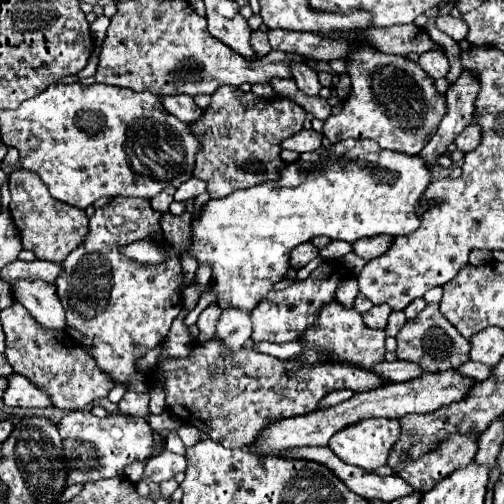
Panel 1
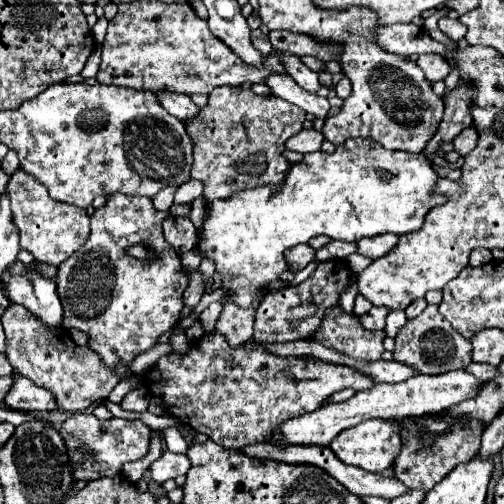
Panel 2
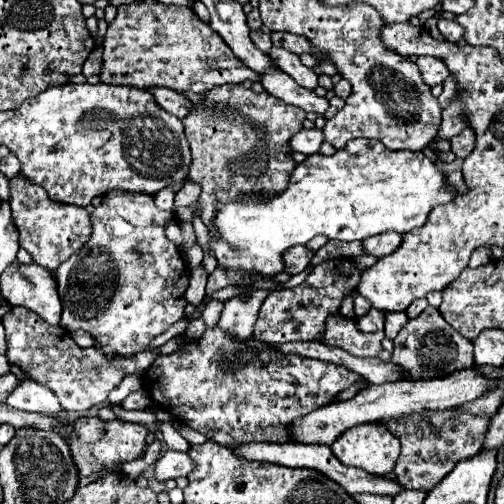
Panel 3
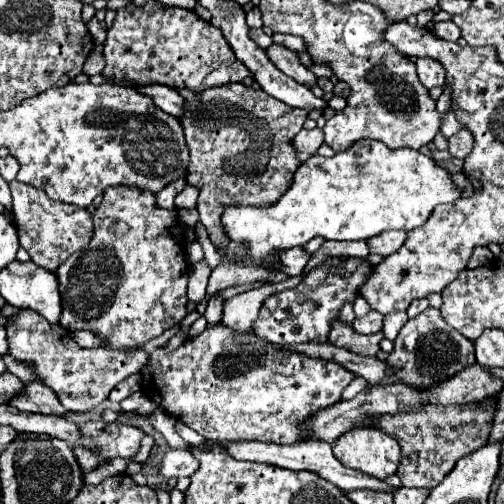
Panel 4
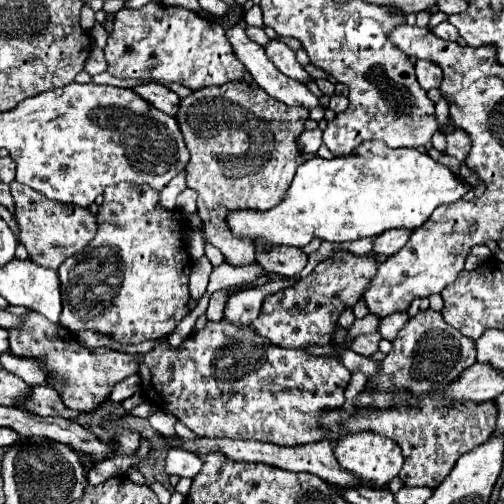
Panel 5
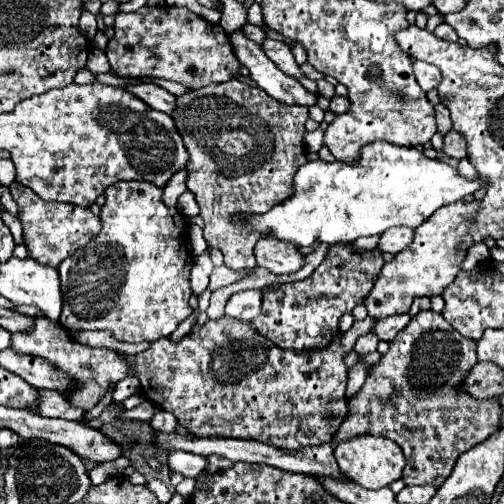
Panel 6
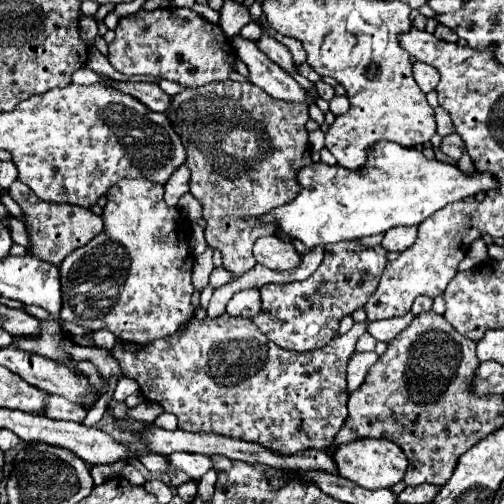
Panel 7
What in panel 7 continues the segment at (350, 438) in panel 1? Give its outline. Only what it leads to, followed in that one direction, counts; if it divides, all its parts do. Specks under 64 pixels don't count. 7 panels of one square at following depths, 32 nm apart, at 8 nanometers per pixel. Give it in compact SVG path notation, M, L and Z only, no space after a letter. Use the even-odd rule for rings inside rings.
M354 440L352 444L338 446L334 462L338 466L338 474L346 480L360 484L362 488L376 490L376 488L392 488L398 484L408 468L408 460L404 452L390 440Z

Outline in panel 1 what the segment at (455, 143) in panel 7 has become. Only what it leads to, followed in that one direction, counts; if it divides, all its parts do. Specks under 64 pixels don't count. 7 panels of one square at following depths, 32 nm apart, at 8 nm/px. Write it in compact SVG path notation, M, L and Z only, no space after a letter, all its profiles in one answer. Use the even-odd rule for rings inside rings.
M476 124L464 128L464 132L460 132L460 136L456 138L456 148L464 154L472 152L478 144L480 144L480 128Z

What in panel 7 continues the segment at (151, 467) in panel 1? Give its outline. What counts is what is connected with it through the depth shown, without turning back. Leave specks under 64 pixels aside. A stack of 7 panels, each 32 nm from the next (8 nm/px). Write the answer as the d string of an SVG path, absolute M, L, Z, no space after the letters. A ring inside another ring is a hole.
M176 452L172 456L168 456L172 460L172 464L176 464L176 468L184 470L188 476L192 476L194 480L200 480L208 470L214 468L212 458L210 456L202 456L202 454L190 454L190 452Z

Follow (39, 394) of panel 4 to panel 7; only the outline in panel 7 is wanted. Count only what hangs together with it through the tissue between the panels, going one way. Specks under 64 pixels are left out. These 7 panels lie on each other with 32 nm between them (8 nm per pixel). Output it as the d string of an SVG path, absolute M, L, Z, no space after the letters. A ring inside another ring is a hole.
M48 394L48 408L46 414L50 418L58 420L72 420L72 422L82 422L86 418L86 410L80 408L78 404L62 398L62 396L52 396Z

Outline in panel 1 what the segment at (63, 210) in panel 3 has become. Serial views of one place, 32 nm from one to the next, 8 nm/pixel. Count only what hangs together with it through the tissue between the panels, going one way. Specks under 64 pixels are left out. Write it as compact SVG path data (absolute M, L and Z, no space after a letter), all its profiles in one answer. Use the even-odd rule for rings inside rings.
M14 170L8 178L8 188L12 194L10 212L16 228L20 230L22 248L34 252L38 260L60 264L72 250L82 244L88 234L88 216L84 210L52 200L48 188L44 188L44 182L38 176L32 176L32 172Z

